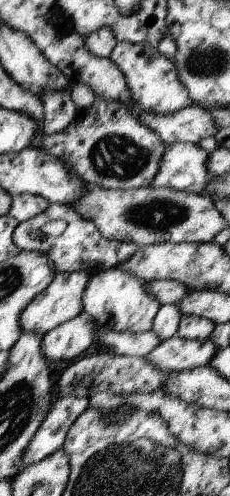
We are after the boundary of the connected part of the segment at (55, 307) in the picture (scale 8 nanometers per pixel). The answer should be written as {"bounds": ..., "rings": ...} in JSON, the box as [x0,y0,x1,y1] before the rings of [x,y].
{"bounds":[19,271,89,337],"rings":[[[86,271],[64,272],[54,274],[51,282],[20,312],[19,328],[22,333],[31,333],[40,337],[58,325],[75,318],[82,311],[82,294],[89,280]]]}

